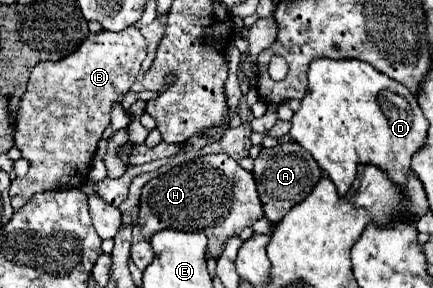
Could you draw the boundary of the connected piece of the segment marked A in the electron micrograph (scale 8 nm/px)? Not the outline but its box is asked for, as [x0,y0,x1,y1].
[253,142,321,224]

